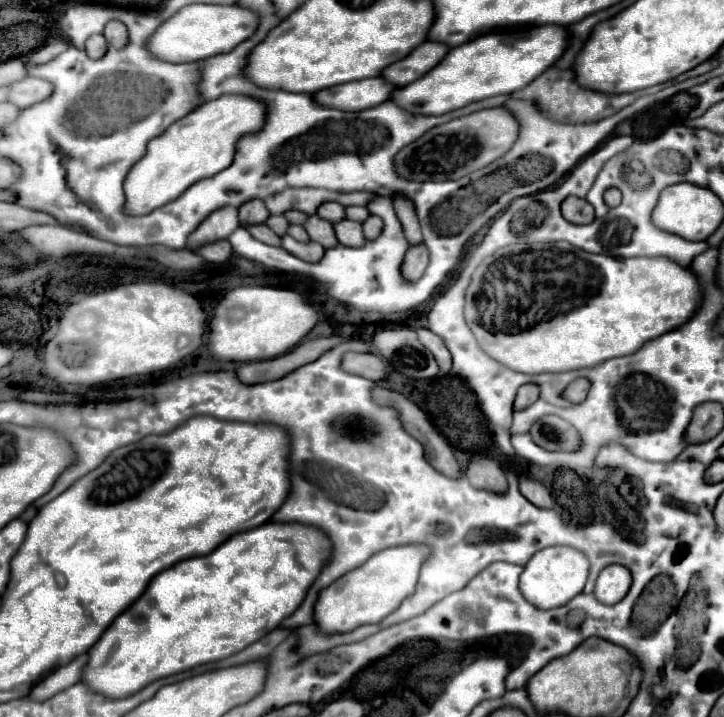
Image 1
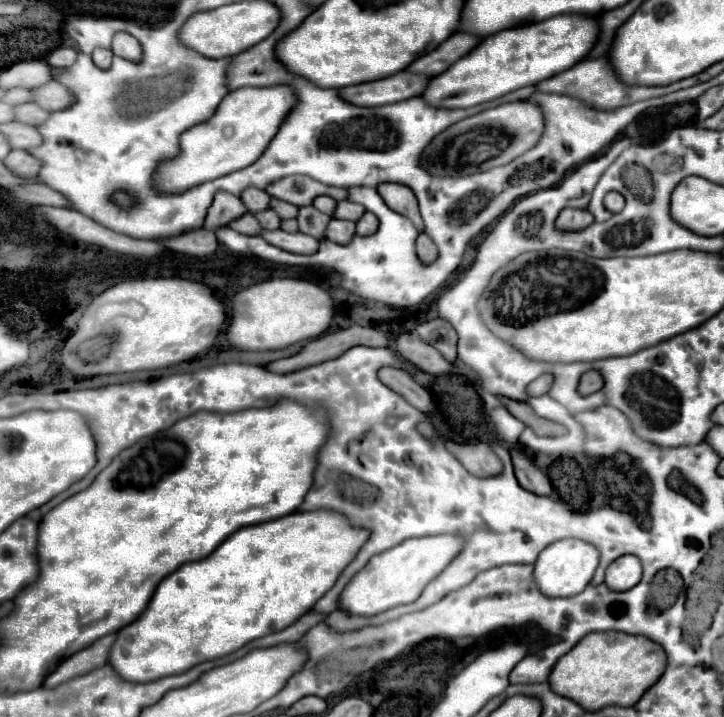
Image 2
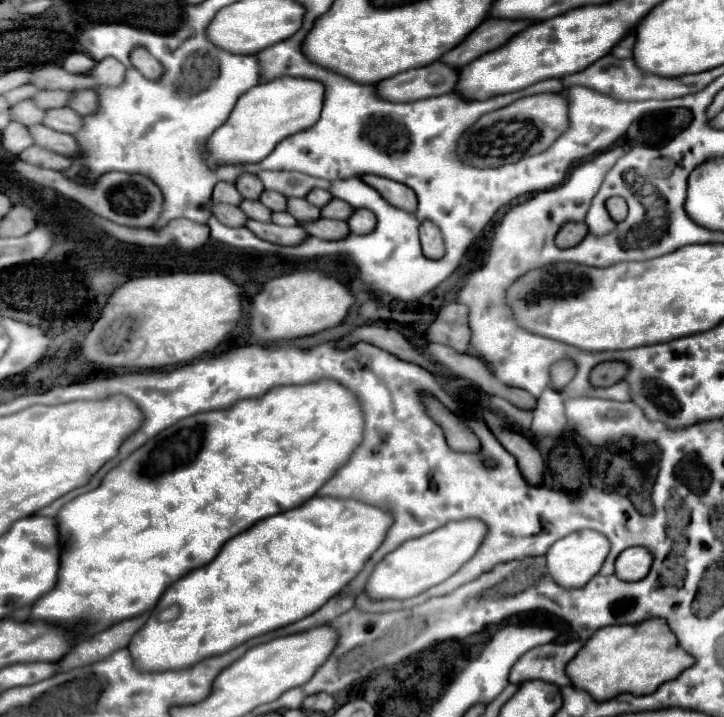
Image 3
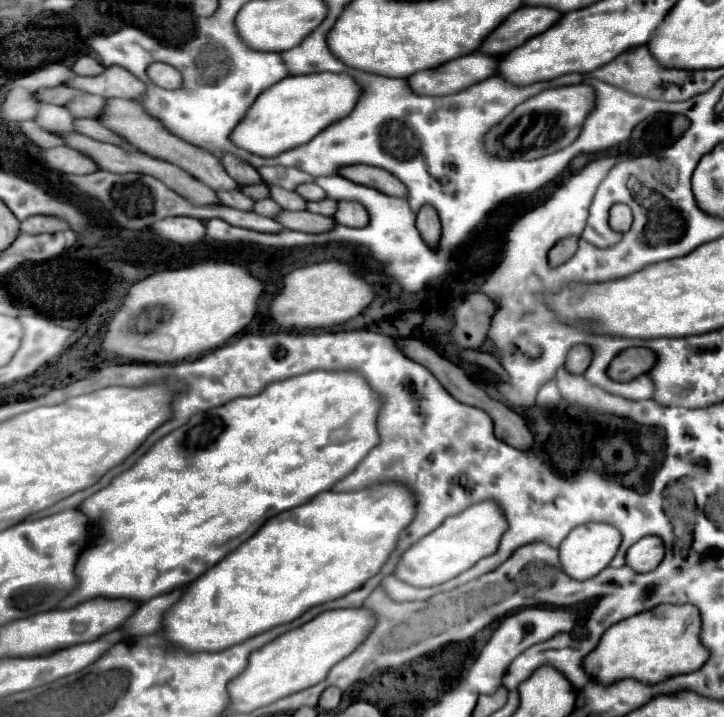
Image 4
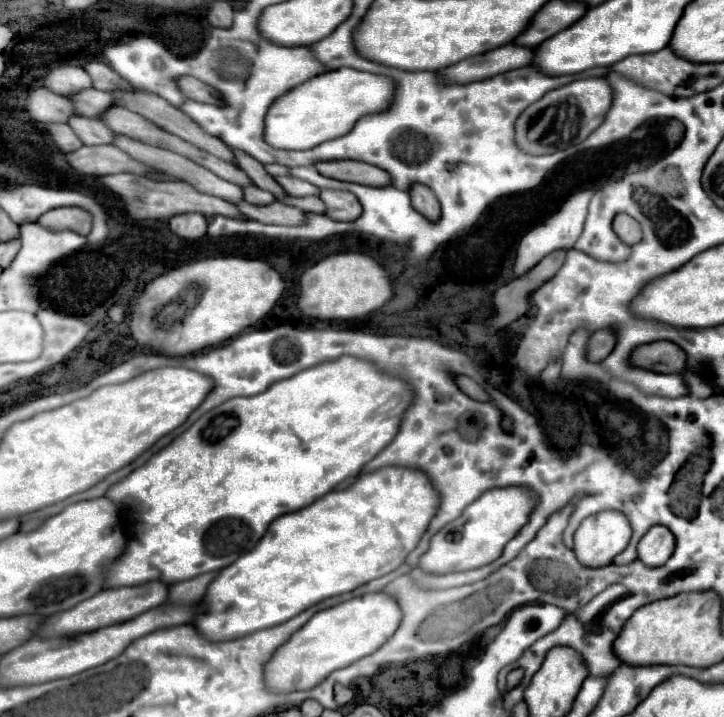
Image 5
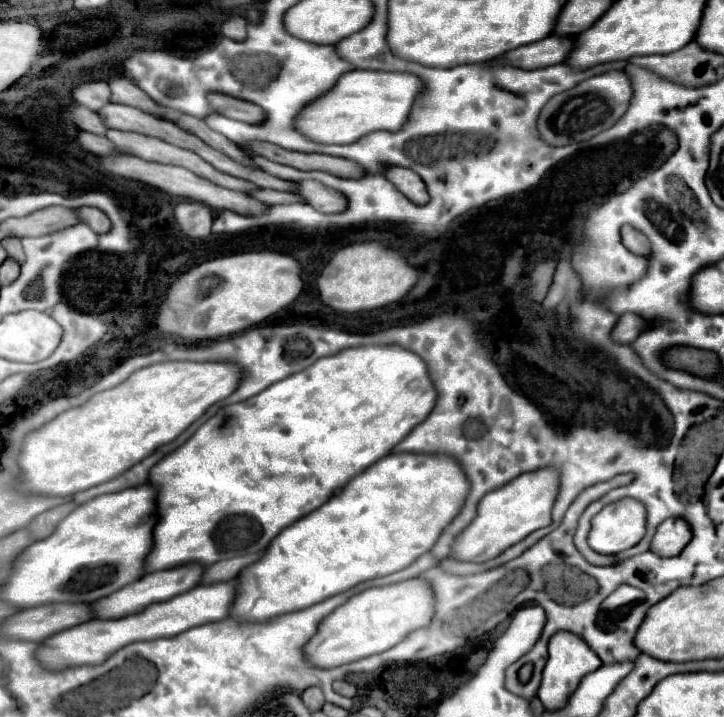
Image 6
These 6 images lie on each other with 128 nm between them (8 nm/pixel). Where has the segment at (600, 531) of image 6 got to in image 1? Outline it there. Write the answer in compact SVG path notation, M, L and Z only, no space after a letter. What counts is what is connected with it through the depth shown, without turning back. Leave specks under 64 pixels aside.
M572 546L544 548L536 552L530 558L530 562L524 566L524 572L520 576L520 592L530 604L536 604L536 608L542 608L542 610L564 606L568 600L572 600L576 594L584 590L588 568L590 568L590 562L586 554Z

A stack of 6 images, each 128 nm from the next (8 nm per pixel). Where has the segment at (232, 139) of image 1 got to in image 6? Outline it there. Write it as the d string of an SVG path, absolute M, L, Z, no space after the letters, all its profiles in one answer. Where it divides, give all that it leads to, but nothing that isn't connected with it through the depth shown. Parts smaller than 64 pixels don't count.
M352 70L346 72L336 88L328 92L328 96L322 96L316 100L316 104L308 104L308 108L300 114L300 120L296 120L296 128L304 132L306 136L312 136L314 140L320 140L322 144L352 144L360 140L366 134L386 130L386 132L400 132L402 126L408 122L408 116L412 112L412 106L416 102L416 96L424 92L424 82L408 72L374 72L374 70Z

